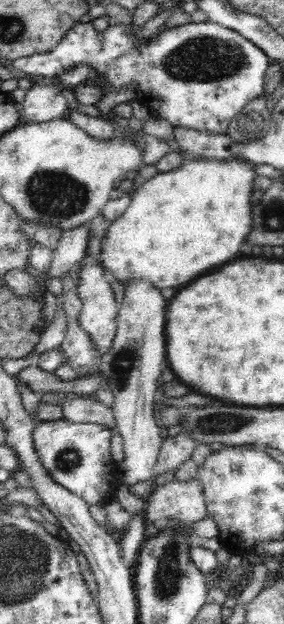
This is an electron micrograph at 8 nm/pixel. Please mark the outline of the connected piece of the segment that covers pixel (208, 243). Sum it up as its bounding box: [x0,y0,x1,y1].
[99,158,256,291]

